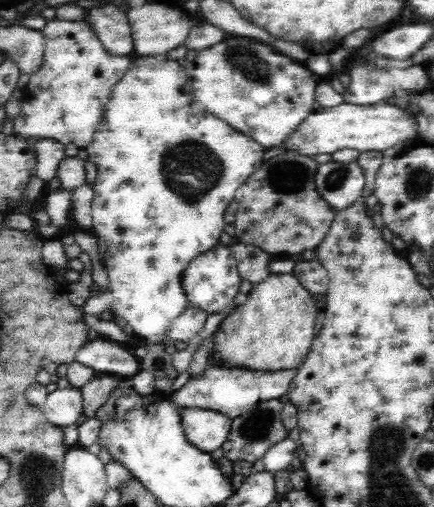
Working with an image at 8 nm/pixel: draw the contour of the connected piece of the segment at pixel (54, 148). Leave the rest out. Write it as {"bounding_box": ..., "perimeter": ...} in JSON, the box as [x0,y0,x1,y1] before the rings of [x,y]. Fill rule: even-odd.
{"bounding_box":[34,139,65,184],"perimeter":[[[41,139],[34,145],[36,149],[36,176],[48,184],[58,177],[58,167],[65,159],[65,146],[53,139]]]}

